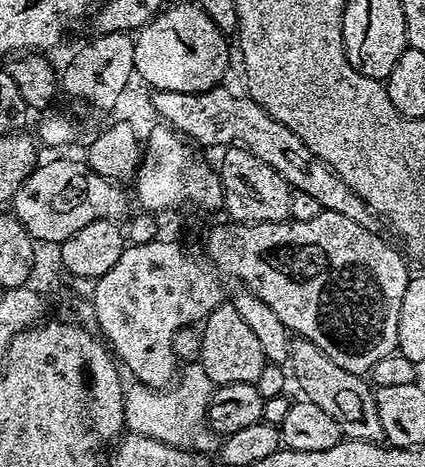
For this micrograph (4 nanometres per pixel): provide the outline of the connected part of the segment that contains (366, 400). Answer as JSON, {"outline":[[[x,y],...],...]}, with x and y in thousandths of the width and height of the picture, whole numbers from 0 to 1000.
{"outline":[[[711,724],[687,726],[680,797],[692,820],[694,814],[704,820],[713,837],[706,842],[727,861],[736,861],[736,869],[755,869],[765,887],[776,887],[784,904],[802,912],[814,940],[856,942],[871,951],[904,940],[875,824],[847,799],[793,784],[793,775],[784,775],[784,767],[767,762],[746,739]]]}

